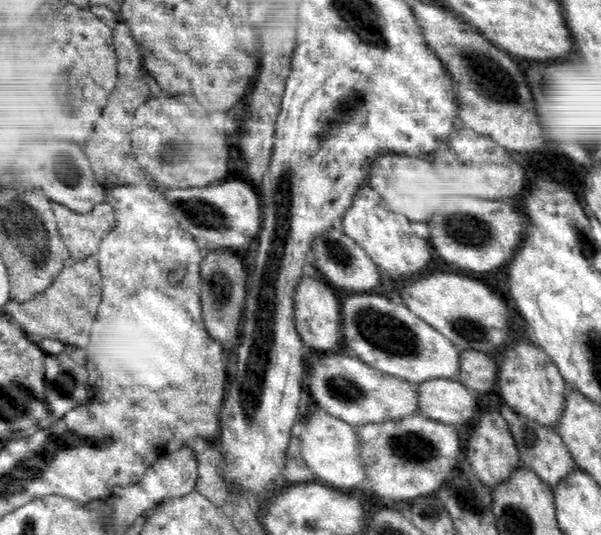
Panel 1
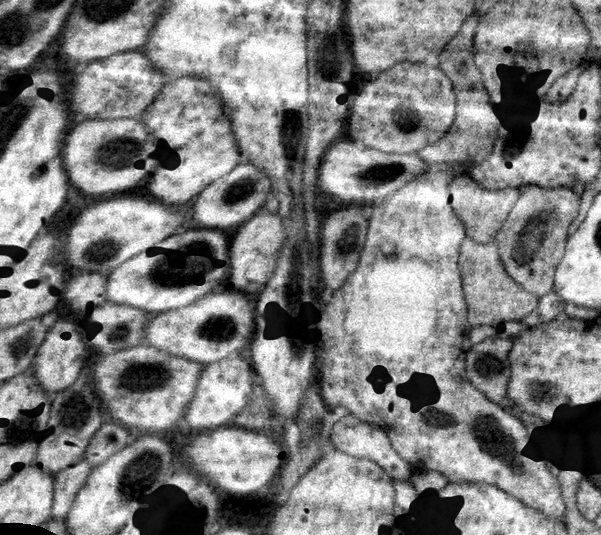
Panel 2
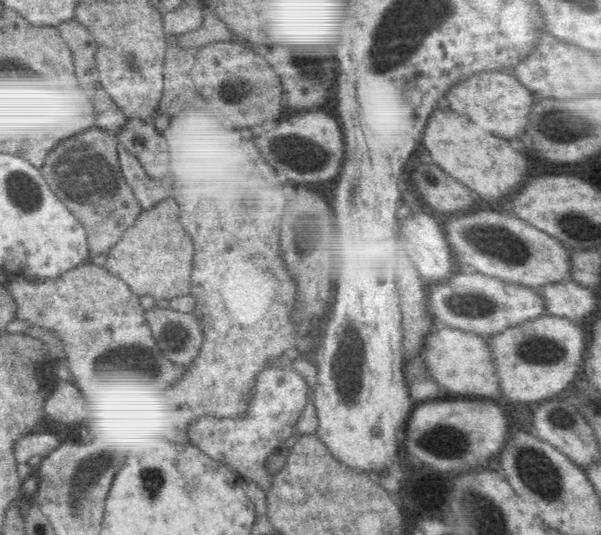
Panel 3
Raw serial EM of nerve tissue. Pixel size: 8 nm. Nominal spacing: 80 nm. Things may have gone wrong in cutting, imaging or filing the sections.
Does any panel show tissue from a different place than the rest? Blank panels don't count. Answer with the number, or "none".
none

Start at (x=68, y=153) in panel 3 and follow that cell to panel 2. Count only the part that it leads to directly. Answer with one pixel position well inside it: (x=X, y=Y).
(x=532, y=241)

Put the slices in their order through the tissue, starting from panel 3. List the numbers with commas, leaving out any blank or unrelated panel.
3, 1, 2

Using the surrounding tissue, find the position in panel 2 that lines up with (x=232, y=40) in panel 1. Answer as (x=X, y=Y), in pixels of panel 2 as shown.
(x=363, y=1)

